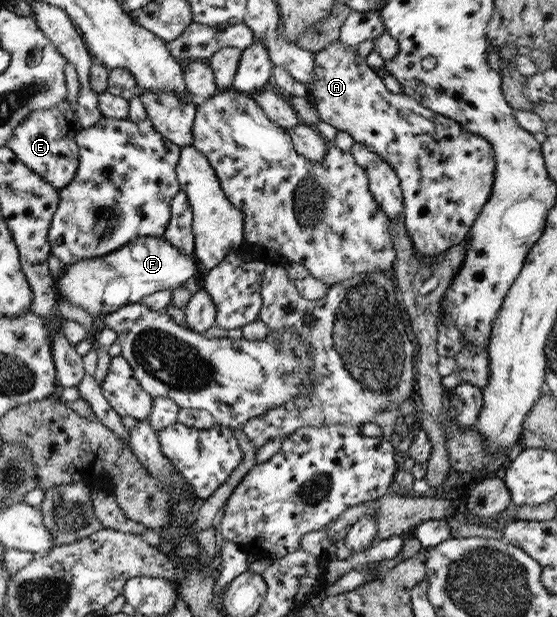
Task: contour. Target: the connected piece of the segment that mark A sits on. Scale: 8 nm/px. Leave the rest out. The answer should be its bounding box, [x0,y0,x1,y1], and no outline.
[306,38,496,259]

